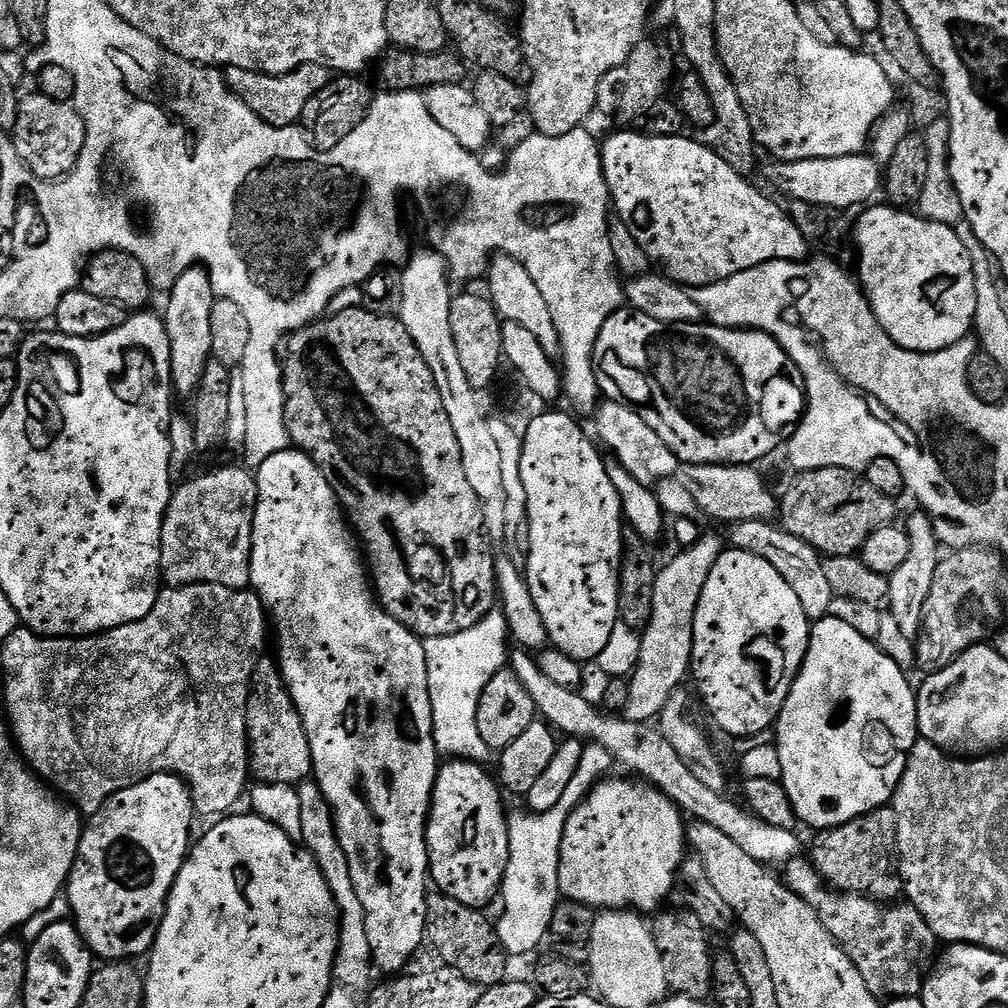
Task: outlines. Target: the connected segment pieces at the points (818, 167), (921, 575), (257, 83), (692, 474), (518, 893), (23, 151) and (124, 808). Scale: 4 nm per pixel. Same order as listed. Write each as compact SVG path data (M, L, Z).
M871 155L843 156L826 160L803 160L790 162L776 160L768 162L764 168L764 180L773 188L773 193L781 192L788 200L810 202L814 206L827 208L859 209L867 205L876 195L882 192L882 168Z
M916 510L909 518L906 531L910 538L910 555L906 562L902 562L902 566L898 566L898 570L894 570L888 581L892 603L890 612L898 622L902 634L908 640L915 641L924 627L924 607L926 598L930 598L930 586L934 586L934 570L942 559L942 545L936 535L936 525L932 517L923 510Z
M317 64L298 66L296 72L287 72L285 76L268 76L264 72L251 72L241 68L227 69L226 79L228 87L258 118L262 118L275 128L291 128L303 117L306 102L314 98L328 84L330 79L329 69Z
M684 464L678 479L690 490L703 515L705 512L712 520L735 526L743 520L771 521L777 515L778 496L768 489L767 482L756 471L755 467L743 464Z
M561 806L549 812L511 813L508 865L504 871L502 900L504 917L496 924L496 933L506 950L536 948L549 935L554 910L562 899L558 882L562 834L568 821L569 809Z
M43 94L24 96L19 101L17 122L10 137L18 158L42 180L58 181L70 175L79 162L86 142L84 118L71 103Z
M163 772L157 776L146 778L118 794L114 794L102 806L102 810L98 810L98 814L87 821L86 827L80 834L80 845L76 851L76 861L72 867L72 872L68 875L66 899L71 919L74 921L76 929L80 931L80 936L84 939L84 943L87 944L88 950L93 957L100 959L101 956L101 961L104 962L124 962L132 958L128 956L141 956L141 958L144 958L151 953L152 944L156 941L160 924L164 921L164 911L168 909L168 895L171 894L174 882L184 865L184 859L187 858L190 851L190 841L193 839L192 816L194 817L192 794L188 791L187 784L179 776Z

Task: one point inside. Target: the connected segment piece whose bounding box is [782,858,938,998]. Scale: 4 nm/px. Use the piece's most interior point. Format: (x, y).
(893, 948)

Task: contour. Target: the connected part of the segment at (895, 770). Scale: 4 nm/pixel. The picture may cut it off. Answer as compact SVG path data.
M825 616L823 620L817 620L812 624L812 639L808 641L808 657L804 659L804 665L796 680L792 683L790 694L786 698L784 708L780 711L780 718L774 725L774 745L781 759L782 774L780 783L784 785L786 794L790 798L790 804L794 806L797 821L801 825L809 824L812 830L823 830L825 828L837 828L846 822L850 822L859 816L870 814L874 810L885 807L891 801L896 792L898 782L906 770L908 753L916 745L918 733L916 730L916 693L908 681L909 673L899 668L894 659L888 657L879 647L877 641L867 640L854 626L846 626L846 622L839 621L833 616Z

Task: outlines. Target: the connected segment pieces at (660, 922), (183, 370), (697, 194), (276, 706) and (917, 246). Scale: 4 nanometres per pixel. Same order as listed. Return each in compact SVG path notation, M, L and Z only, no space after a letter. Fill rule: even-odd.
M664 910L655 917L654 935L662 954L662 966L666 970L666 982L673 993L689 996L695 1000L708 1000L713 995L712 961L714 952L708 949L710 933L698 922L693 912L668 912ZM661 915L661 916L660 916ZM660 916L660 917L659 917Z
M197 266L187 268L174 282L170 295L167 297L168 305L162 311L162 319L166 326L166 334L170 338L170 362L172 363L172 387L175 395L195 397L196 389L200 386L200 379L206 370L208 361L212 359L212 347L210 346L210 310L217 299L216 291L212 289L212 283L207 271Z
M620 130L617 136L612 136L608 141L602 144L602 159L604 162L604 177L608 180L608 191L610 193L611 203L614 205L615 215L626 222L630 234L634 234L634 239L638 241L638 246L646 250L646 254L652 259L653 265L661 264L663 275L668 279L676 281L677 284L690 289L701 288L717 284L723 280L734 278L734 274L742 274L751 268L757 268L763 264L769 264L775 260L795 260L804 262L809 259L810 249L806 238L802 238L802 230L794 226L794 222L788 217L787 211L780 208L771 200L771 195L763 196L758 189L751 183L751 179L740 176L719 154L715 147L707 148L704 144L699 144L696 140L691 140L688 134L682 136L671 136L670 138L654 138L653 136L643 136L641 132L635 130Z
M262 658L256 663L252 675L252 685L248 688L248 750L250 753L250 772L262 784L290 784L299 786L313 775L310 742L300 717L294 706L292 696L275 659Z
M876 206L865 207L859 213L860 221L855 221L854 252L858 264L860 260L858 283L882 330L897 346L911 352L941 352L965 339L974 328L975 276L955 227L925 220L912 210L872 207Z

